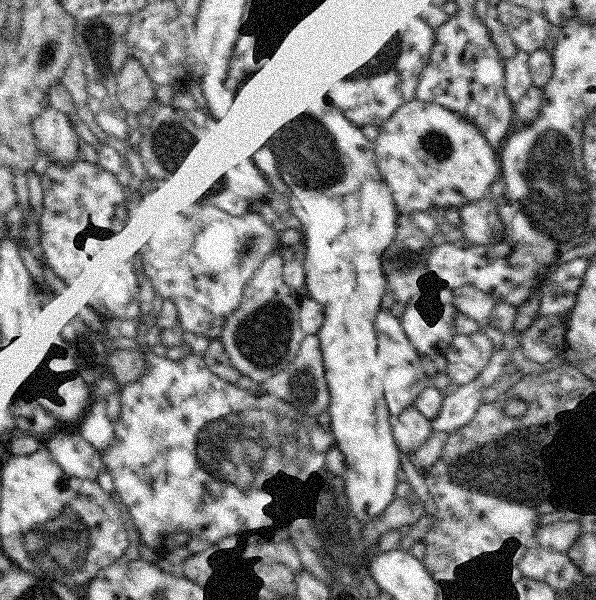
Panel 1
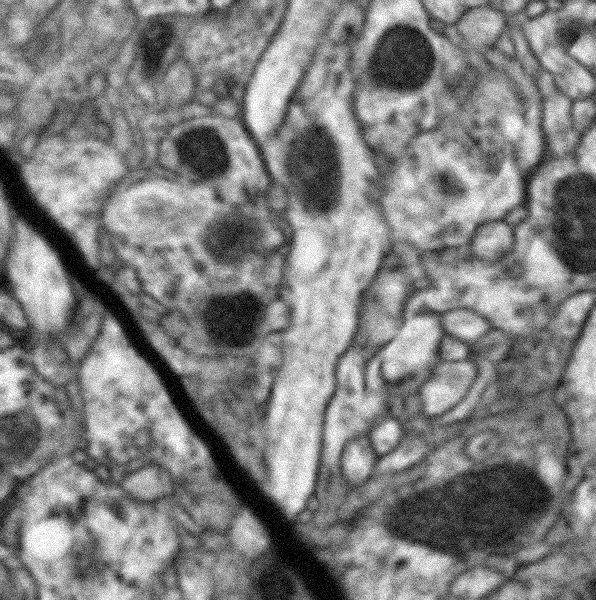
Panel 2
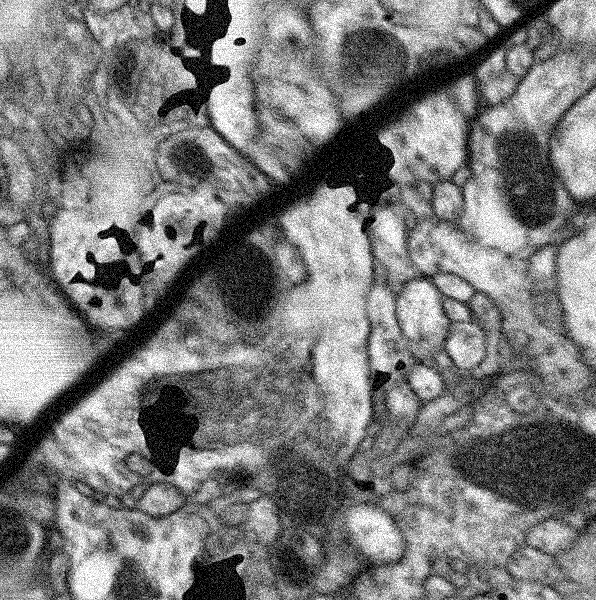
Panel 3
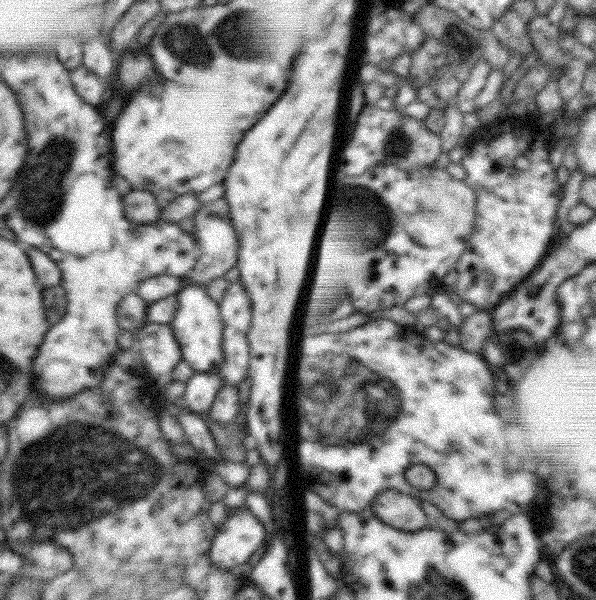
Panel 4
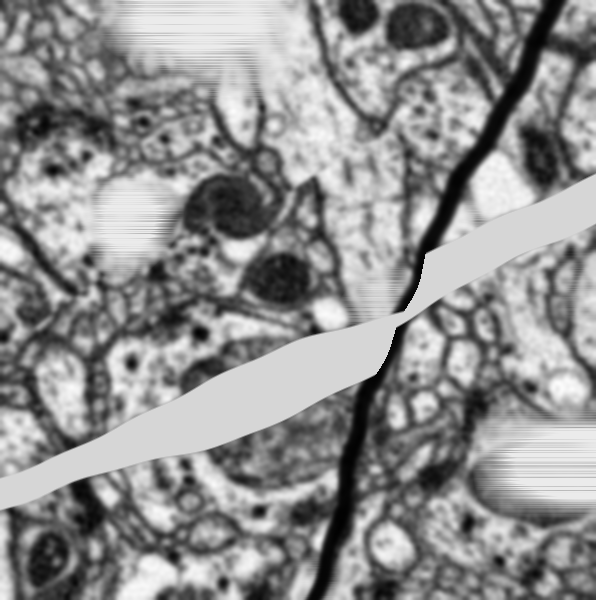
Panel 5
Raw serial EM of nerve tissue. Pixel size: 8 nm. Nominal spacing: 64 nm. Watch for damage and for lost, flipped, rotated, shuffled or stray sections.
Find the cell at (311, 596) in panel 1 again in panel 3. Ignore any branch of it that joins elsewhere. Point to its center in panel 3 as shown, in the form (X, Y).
(263, 518)

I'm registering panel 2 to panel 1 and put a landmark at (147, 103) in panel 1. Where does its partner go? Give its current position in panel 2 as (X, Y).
(184, 105)

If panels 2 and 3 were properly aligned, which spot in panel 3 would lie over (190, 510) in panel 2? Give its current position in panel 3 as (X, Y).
(203, 515)

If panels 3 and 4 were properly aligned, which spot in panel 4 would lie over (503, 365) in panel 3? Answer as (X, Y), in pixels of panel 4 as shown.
(126, 361)

